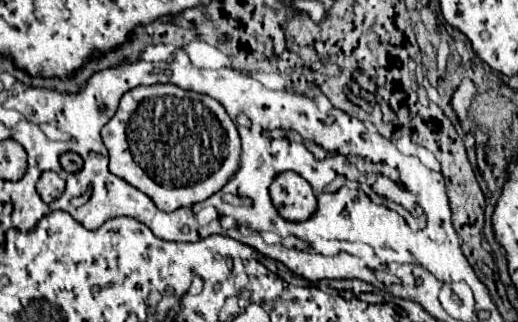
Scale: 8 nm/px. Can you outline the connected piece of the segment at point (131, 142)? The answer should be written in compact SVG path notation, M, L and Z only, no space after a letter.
M174 84L138 86L126 92L114 118L102 128L102 140L110 152L110 172L152 198L162 212L210 198L240 166L240 136L224 106Z

